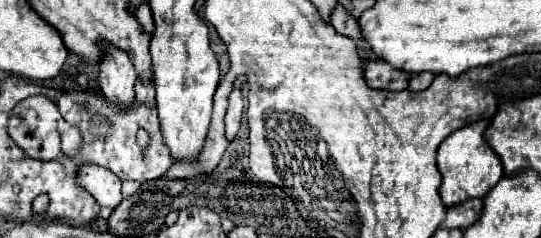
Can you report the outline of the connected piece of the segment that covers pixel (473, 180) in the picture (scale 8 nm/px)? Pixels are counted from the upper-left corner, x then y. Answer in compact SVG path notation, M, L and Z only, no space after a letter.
M478 120L476 124L468 124L456 132L452 132L438 148L438 170L442 174L440 198L446 208L454 204L462 204L472 198L484 198L494 184L504 176L504 168L496 152L484 142L482 132L486 128L486 120Z

